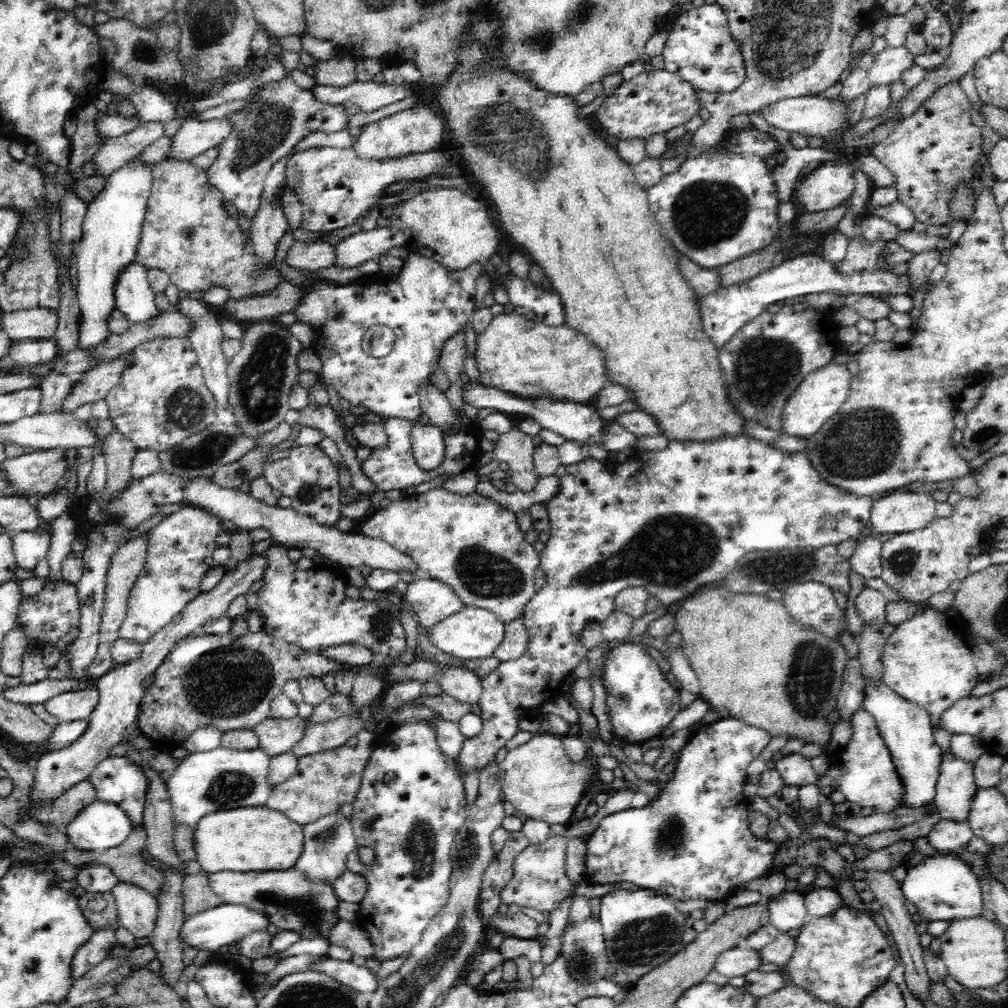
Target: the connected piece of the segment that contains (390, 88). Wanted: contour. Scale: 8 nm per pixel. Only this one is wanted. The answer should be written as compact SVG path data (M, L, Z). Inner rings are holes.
M374 81L353 82L348 86L326 86L320 83L310 90L320 101L342 104L349 102L360 107L362 112L374 112L394 102L400 102L409 94L406 84L386 84Z

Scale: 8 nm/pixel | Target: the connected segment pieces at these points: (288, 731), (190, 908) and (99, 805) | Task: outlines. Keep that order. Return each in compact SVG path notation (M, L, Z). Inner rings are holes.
M294 716L290 720L268 718L253 730L257 737L258 748L270 757L291 751L304 737L309 720Z
M204 871L185 875L182 884L184 916L204 912L204 909L218 907L224 903L211 889L208 875L209 873Z
M96 800L85 805L63 831L67 833L70 846L100 852L120 846L132 828L130 817L119 805Z

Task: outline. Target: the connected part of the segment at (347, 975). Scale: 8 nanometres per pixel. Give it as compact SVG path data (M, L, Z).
M328 955L318 956L310 970L326 973L338 982L363 993L373 993L378 988L378 977L368 968L351 961L333 959Z

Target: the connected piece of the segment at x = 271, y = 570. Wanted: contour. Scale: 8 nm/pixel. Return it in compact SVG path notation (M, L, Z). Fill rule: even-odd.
M275 544L264 551L263 586L257 592L256 608L264 616L262 630L306 651L318 651L334 645L357 643L376 652L376 662L399 657L406 652L406 631L400 621L400 608L390 600L350 599L344 595L347 581L337 579L332 568L315 565L302 570L290 561L287 547Z

